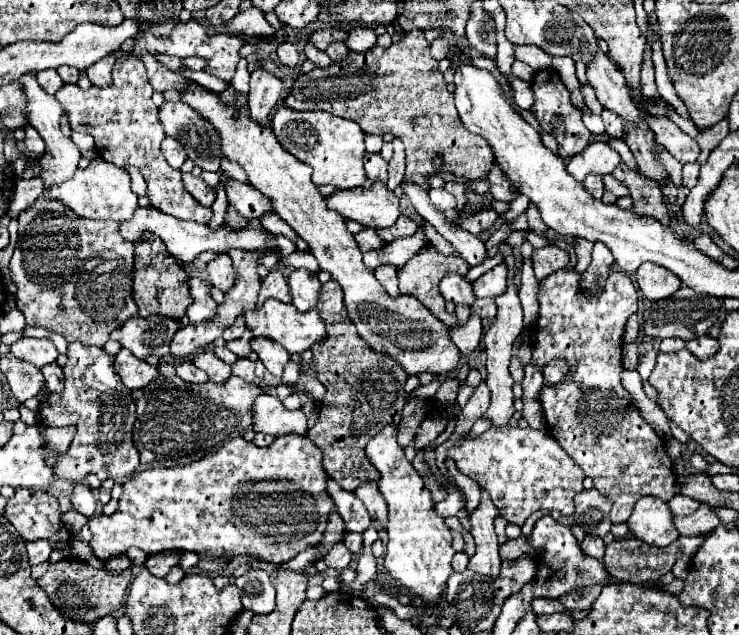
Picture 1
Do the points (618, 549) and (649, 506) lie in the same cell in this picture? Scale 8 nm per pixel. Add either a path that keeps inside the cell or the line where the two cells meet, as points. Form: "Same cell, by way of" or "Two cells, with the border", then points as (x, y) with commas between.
Two cells, with the border (630, 536), (645, 544), (649, 544), (649, 546), (659, 548), (669, 546), (679, 537)

